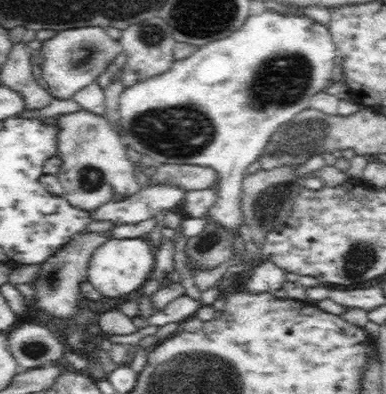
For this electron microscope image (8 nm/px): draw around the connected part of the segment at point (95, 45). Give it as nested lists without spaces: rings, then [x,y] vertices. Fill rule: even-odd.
[[[93,24],[85,28],[58,31],[54,37],[45,39],[39,50],[43,63],[41,78],[47,82],[48,92],[59,100],[71,100],[82,88],[95,82],[113,60],[124,53],[123,46],[109,38],[104,27]]]

